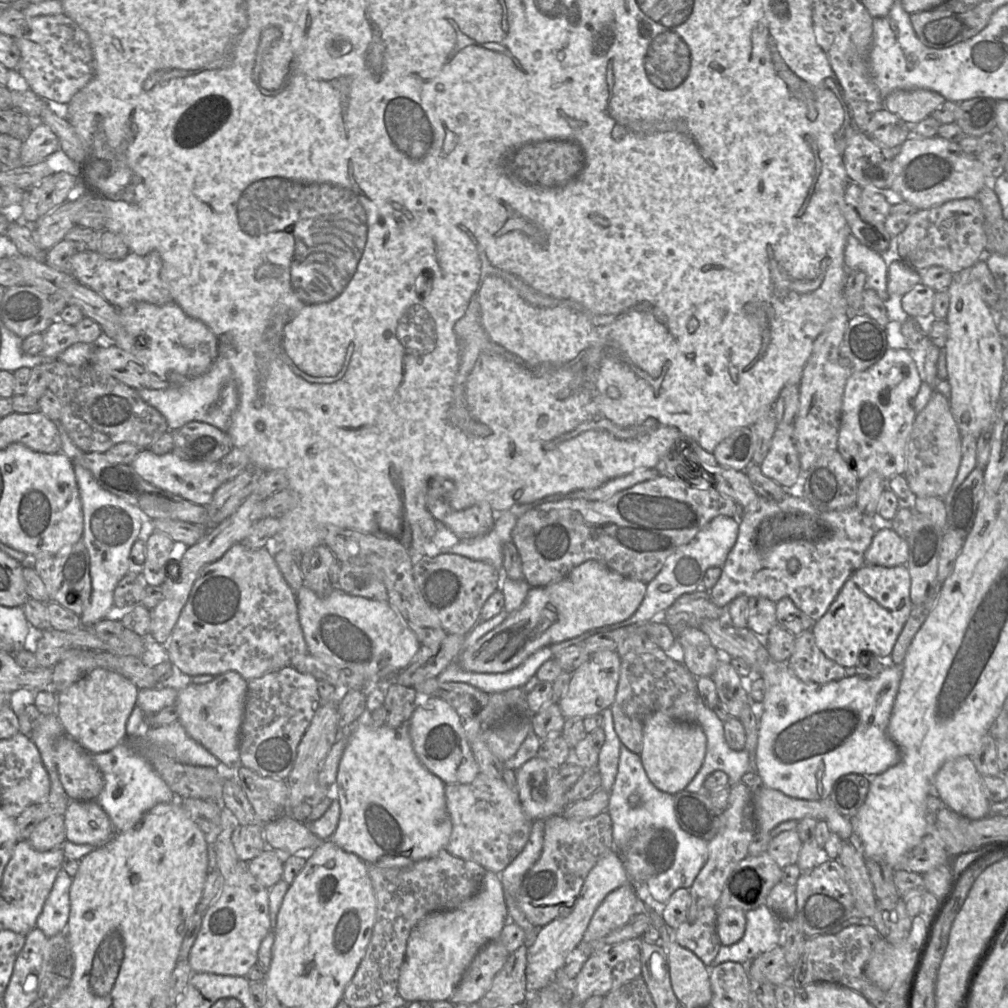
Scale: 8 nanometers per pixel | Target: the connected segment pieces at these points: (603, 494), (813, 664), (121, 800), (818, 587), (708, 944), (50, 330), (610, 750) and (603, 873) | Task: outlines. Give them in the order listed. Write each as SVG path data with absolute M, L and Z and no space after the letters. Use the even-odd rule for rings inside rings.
M637 468L632 472L611 479L596 489L577 490L569 493L545 496L533 501L533 506L546 501L559 501L563 499L585 499L588 501L601 501L612 497L619 491L631 488L639 483L656 478L660 474L655 468Z
M810 630L796 636L787 664L797 678L807 683L825 684L846 677L845 668L823 654Z
M121 742L108 752L91 754L91 756L102 772L105 782L103 790L95 800L109 816L114 834L133 828L155 805L178 800L153 767L135 753L127 743ZM118 787L122 788L122 794L119 798L114 798L113 792Z
M798 492L788 493L780 502L760 499L756 511L743 511L739 518L737 540L728 553L720 578L708 591L711 600L718 607L728 607L739 595L766 597L773 602L788 597L798 609L816 622L826 613L847 579L865 564L864 554L875 533L873 516L863 514L857 507L822 512ZM791 558L799 561L800 567L796 573L787 570L787 562Z
M716 906L704 909L699 913L699 916L695 921L684 921L673 931L673 939L682 947L692 951L707 967L710 968L721 947L717 934Z
M55 320L43 333L41 355L45 360L58 360L59 355L77 342L77 333L73 325Z
M609 708L601 712L605 741L599 750L597 768L601 776L601 788L610 792L618 772L621 741L614 729L612 711Z
M612 848L591 869L573 906L549 924L539 928L533 942L527 942L526 989L528 998L530 994L536 994L554 981L557 971L574 955L573 951L582 941L598 906L610 892L624 885L627 881L622 856L618 850Z

